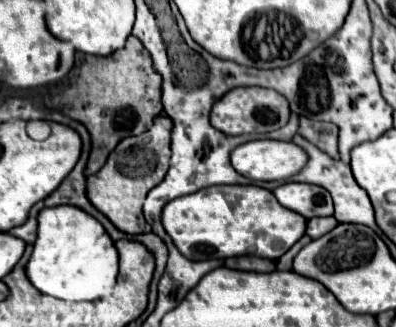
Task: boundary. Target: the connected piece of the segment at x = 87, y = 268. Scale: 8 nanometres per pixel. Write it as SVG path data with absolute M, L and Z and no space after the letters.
M73 205L45 207L39 213L37 241L27 263L27 277L41 293L65 301L95 301L115 285L117 273L119 253L95 217Z

